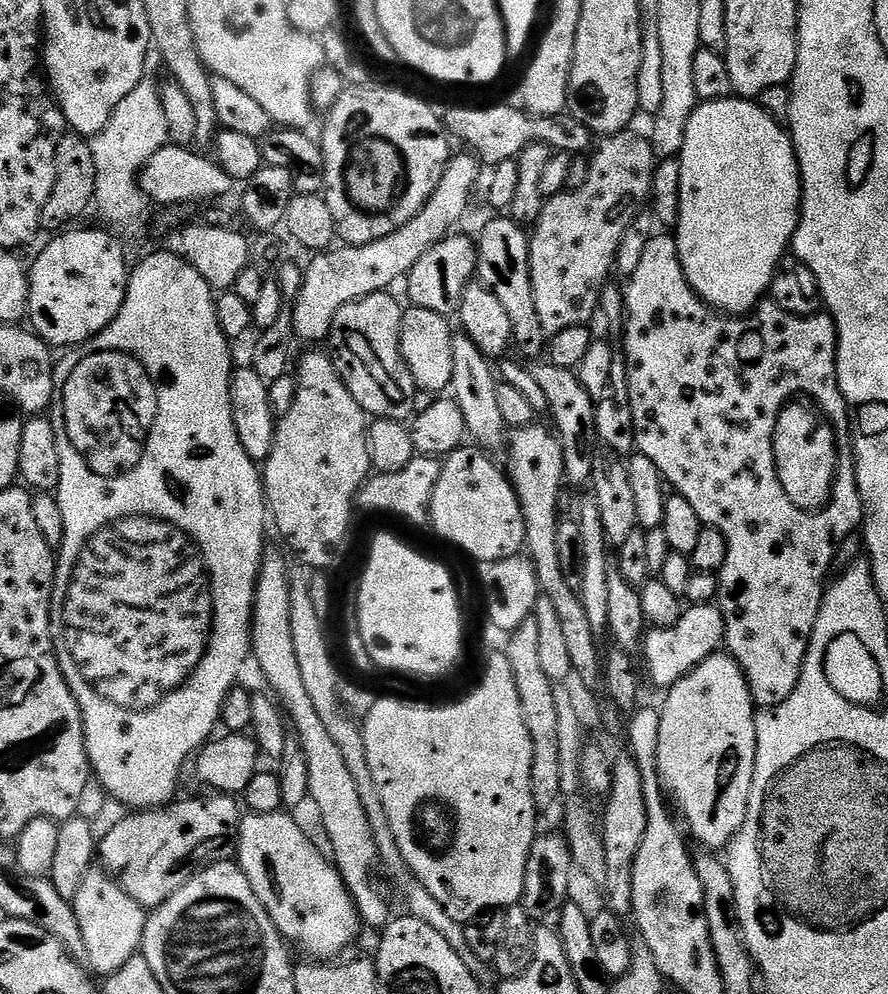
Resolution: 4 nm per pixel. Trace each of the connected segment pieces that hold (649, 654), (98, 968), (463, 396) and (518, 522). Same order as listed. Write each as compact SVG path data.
M715 603L693 604L683 609L683 616L676 625L669 628L655 628L642 641L642 657L648 667L652 684L661 690L676 685L686 674L690 674L706 658L721 651L724 644L724 616Z
M93 870L86 874L86 879L82 881L76 895L74 907L78 925L81 927L82 940L89 954L90 968L97 977L112 976L141 951L146 909L134 902L134 898L130 898L130 894L126 894L126 890L122 890L120 883L107 871Z
M456 334L452 337L454 346L454 378L450 389L456 405L462 410L462 418L466 418L468 436L471 437L481 449L493 450L492 448L503 449L506 444L506 425L502 414L498 411L498 383L497 373L494 371L494 364L489 357L474 346L469 336Z
M461 446L449 454L440 466L438 486L434 488L432 511L430 513L430 528L433 528L444 540L449 540L456 548L461 548L468 556L473 556L476 562L489 564L502 558L517 555L525 547L526 526L522 518L520 503L516 491L512 489L511 479L505 469L500 468L491 460L487 451L479 447Z

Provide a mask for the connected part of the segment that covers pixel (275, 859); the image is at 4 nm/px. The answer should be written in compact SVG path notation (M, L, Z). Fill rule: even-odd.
M283 811L274 814L248 814L240 821L238 833L238 863L246 874L254 894L262 902L266 914L274 922L281 936L289 945L301 948L305 957L320 962L332 962L343 957L362 929L362 921L356 913L356 904L344 885L335 863L312 845L312 840Z

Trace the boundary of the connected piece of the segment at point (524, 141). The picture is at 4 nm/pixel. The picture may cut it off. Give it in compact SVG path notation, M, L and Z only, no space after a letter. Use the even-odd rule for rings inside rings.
M496 104L493 108L460 108L452 124L456 127L457 138L469 144L473 148L469 149L488 166L516 160L532 144L541 143L552 149L553 153L569 154L587 153L594 144L593 132L570 114L533 118L527 111L519 112L508 104Z

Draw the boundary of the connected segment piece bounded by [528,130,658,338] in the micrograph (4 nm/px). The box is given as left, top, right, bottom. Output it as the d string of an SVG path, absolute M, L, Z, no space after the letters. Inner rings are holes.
M632 131L615 132L612 136L603 137L591 153L588 177L582 190L565 190L557 196L547 197L542 214L531 229L528 249L534 306L538 306L538 319L542 322L545 337L562 334L572 326L588 326L593 323L591 320L598 316L600 296L609 283L608 275L613 275L616 267L616 255L622 238L626 238L630 226L642 215L652 199L652 183L658 157L652 148L651 139Z

